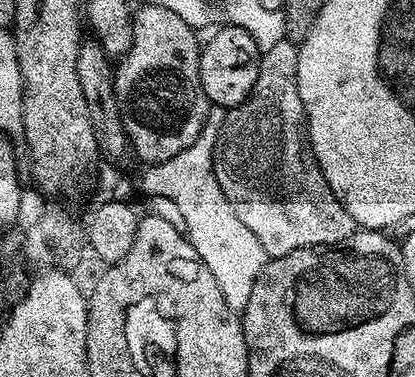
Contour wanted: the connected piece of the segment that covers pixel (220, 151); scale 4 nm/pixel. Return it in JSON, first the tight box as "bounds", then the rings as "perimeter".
{"bounds":[213,39,355,258],"perimeter":[[[283,39],[276,42],[271,50],[262,52],[255,86],[242,104],[236,104],[226,111],[217,146],[213,150],[213,169],[219,190],[227,194],[227,202],[231,202],[239,222],[243,222],[243,226],[247,226],[247,230],[259,238],[259,246],[263,246],[269,258],[320,244],[332,246],[343,242],[355,231],[351,214],[347,214],[339,198],[335,198],[331,186],[327,186],[327,178],[323,178],[323,170],[309,146],[305,107],[299,98],[297,85],[297,49],[298,45]]]}

